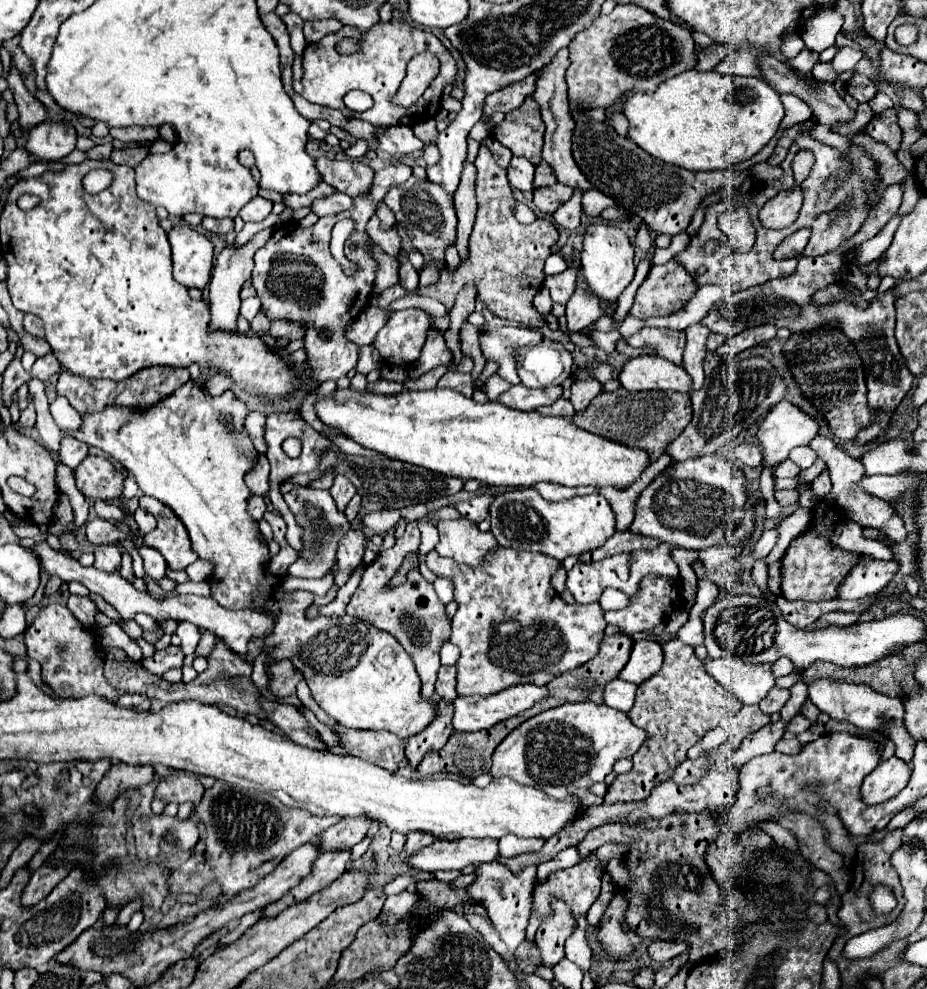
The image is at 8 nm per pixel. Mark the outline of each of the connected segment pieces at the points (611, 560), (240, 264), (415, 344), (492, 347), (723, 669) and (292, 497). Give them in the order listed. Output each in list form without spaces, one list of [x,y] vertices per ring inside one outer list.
[[[660,542],[654,550],[632,550],[632,552],[624,552],[624,554],[614,554],[608,556],[604,560],[598,562],[576,562],[574,568],[568,572],[568,580],[566,580],[566,588],[572,592],[572,596],[576,598],[578,604],[590,604],[590,602],[598,602],[600,594],[604,588],[612,586],[622,590],[628,596],[634,596],[638,592],[638,584],[646,574],[660,574],[666,578],[676,580],[678,578],[678,566],[674,564],[670,552],[676,550],[676,546]]]
[[[272,228],[262,230],[258,236],[254,236],[254,240],[242,248],[230,248],[226,246],[218,258],[216,264],[212,268],[212,280],[210,280],[210,314],[212,314],[212,328],[214,330],[226,330],[226,332],[236,332],[236,318],[240,312],[240,288],[244,286],[246,280],[250,280],[250,272],[252,272],[252,256],[258,248],[262,248],[266,244],[266,240],[270,238]]]
[[[402,310],[388,316],[384,328],[378,332],[374,348],[390,366],[410,368],[420,358],[426,342],[430,316],[424,310]]]
[[[496,328],[488,334],[480,334],[482,352],[486,360],[498,362],[498,376],[508,380],[510,384],[520,384],[520,376],[516,372],[516,360],[512,360],[512,344],[538,344],[542,340],[540,330],[532,328]]]
[[[736,656],[704,662],[706,672],[732,690],[744,704],[758,704],[774,686],[772,664],[746,664]]]
[[[298,486],[292,492],[284,494],[284,500],[304,528],[304,550],[300,552],[300,558],[288,568],[288,574],[300,578],[322,578],[328,570],[334,568],[338,542],[350,530],[350,522],[342,512],[338,512],[328,490],[308,490],[304,486]]]

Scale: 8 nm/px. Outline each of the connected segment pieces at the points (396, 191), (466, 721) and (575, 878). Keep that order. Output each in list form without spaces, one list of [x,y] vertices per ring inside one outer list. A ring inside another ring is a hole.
[[[410,178],[406,184],[392,188],[386,198],[386,206],[394,212],[396,224],[400,224],[404,230],[408,230],[408,236],[418,252],[422,252],[426,264],[434,260],[440,268],[446,268],[444,252],[448,246],[454,246],[456,242],[456,212],[454,212],[454,196],[448,196],[438,184],[432,184],[430,180],[418,180]]]
[[[520,684],[520,686],[510,686],[498,694],[492,696],[458,696],[454,700],[454,718],[452,718],[452,728],[456,732],[476,732],[476,730],[486,730],[492,728],[494,724],[516,716],[518,712],[524,712],[532,708],[538,700],[542,700],[548,694],[546,686],[532,686],[532,684]]]
[[[588,856],[582,864],[558,870],[546,882],[534,888],[534,910],[546,918],[550,914],[550,898],[562,898],[574,916],[586,914],[600,894],[600,872],[596,856]]]

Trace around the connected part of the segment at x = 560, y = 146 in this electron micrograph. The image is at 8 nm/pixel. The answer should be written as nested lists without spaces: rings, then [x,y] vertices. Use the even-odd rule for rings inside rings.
[[[560,48],[560,52],[556,52],[556,56],[552,58],[550,64],[546,64],[538,76],[536,82],[536,90],[534,90],[534,98],[540,104],[540,112],[542,118],[546,122],[546,136],[544,136],[544,152],[542,158],[550,164],[546,164],[544,160],[536,166],[536,174],[534,174],[534,188],[542,188],[542,186],[552,186],[558,182],[568,184],[570,188],[580,188],[582,192],[590,190],[592,184],[586,180],[586,176],[580,172],[580,168],[576,166],[574,158],[572,158],[572,150],[570,150],[570,138],[572,138],[572,118],[568,114],[568,94],[566,94],[566,80],[564,74],[568,70],[568,48]],[[554,170],[554,172],[552,172]],[[556,174],[556,176],[554,176]]]

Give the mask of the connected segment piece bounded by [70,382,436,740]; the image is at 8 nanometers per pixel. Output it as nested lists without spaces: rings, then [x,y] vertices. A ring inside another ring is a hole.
[[[188,382],[172,392],[168,400],[162,400],[152,408],[114,408],[112,404],[100,412],[84,412],[82,426],[76,432],[70,432],[70,436],[110,454],[134,476],[146,496],[160,500],[182,520],[198,558],[214,566],[212,580],[208,580],[208,584],[212,590],[212,598],[218,598],[220,606],[234,610],[262,610],[274,618],[272,634],[264,638],[252,638],[248,642],[248,652],[244,654],[244,660],[248,664],[254,664],[254,660],[262,652],[266,652],[268,656],[264,662],[266,668],[272,662],[288,658],[304,674],[316,704],[346,728],[388,730],[402,740],[414,736],[416,732],[422,732],[436,716],[436,708],[430,700],[420,698],[420,678],[416,674],[412,658],[408,656],[408,652],[404,652],[404,648],[392,634],[374,626],[350,628],[354,618],[346,614],[330,618],[306,618],[304,608],[312,606],[314,596],[310,592],[284,592],[274,586],[274,578],[268,572],[268,546],[262,540],[258,522],[248,514],[250,488],[246,486],[244,476],[254,468],[258,452],[254,450],[254,444],[244,430],[246,416],[246,404],[238,400],[230,390],[226,390],[222,396],[212,398],[204,394],[198,384]]]

